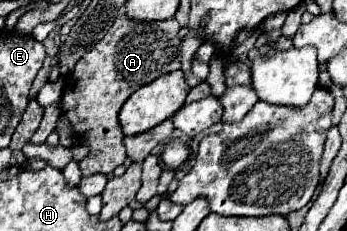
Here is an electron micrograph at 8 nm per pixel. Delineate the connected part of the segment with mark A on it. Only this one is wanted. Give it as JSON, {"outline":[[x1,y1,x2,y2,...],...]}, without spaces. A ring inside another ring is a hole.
{"outline":[[120,16,116,24,106,32,106,36,94,44,76,64,76,82,70,80,60,98,60,112,74,130,76,136,88,146,88,156,78,162,82,176,92,176,96,172,110,174,126,158,124,134,118,124,118,112,122,104,140,86,150,84,160,74,180,68,178,58,178,38,180,24,170,18,162,22,136,22]]}

